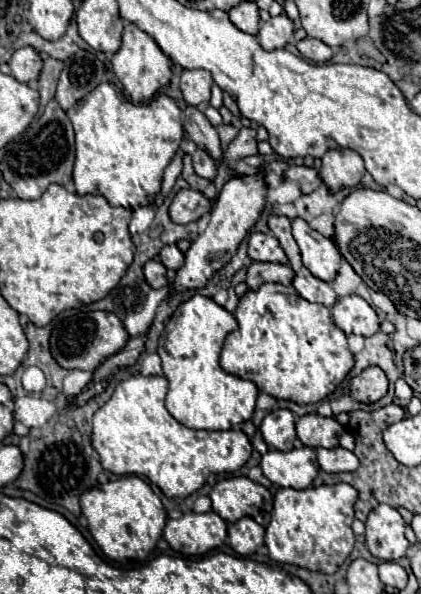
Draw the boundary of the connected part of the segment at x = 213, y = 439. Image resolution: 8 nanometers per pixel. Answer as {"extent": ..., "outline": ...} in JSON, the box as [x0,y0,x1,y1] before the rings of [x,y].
{"extent":[93,376,251,498],"outline":[[[133,376],[117,384],[113,396],[95,412],[93,416],[93,448],[101,456],[101,466],[117,476],[145,476],[149,482],[157,484],[167,498],[187,498],[197,492],[209,474],[223,474],[239,470],[251,456],[251,442],[239,430],[191,430],[179,424],[165,408],[167,380],[165,376]]]}

